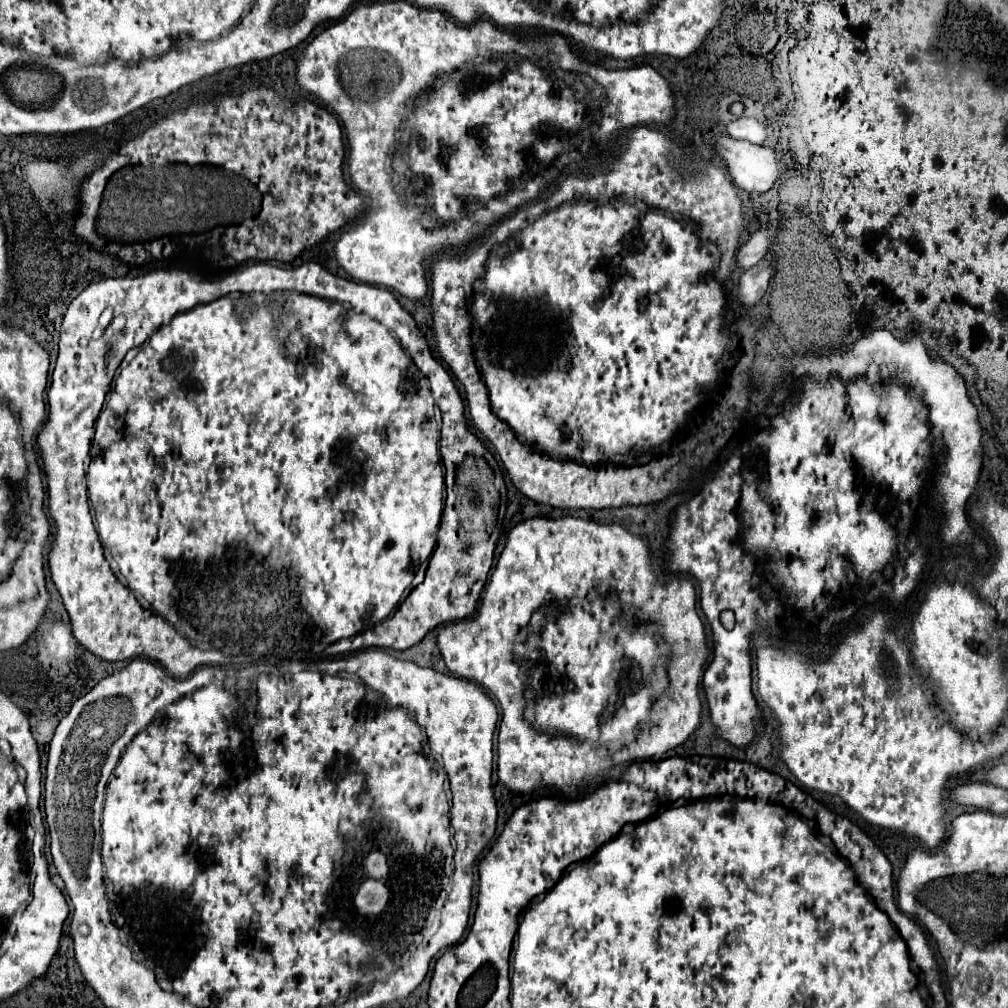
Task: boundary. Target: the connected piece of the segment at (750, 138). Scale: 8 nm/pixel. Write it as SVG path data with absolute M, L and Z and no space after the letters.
M737 118L735 122L731 122L727 126L727 132L731 138L737 138L737 140L747 140L751 144L763 144L765 138L767 138L767 130L765 126L755 120L755 118Z

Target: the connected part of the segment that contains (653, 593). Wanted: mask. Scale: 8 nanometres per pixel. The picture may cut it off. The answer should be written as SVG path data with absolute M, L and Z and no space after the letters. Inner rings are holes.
M537 516L537 518L529 518L529 520L523 520L523 522L519 522L519 524L517 524L517 526L513 526L513 528L511 528L511 530L509 530L509 534L507 534L507 540L505 540L505 548L503 548L503 552L501 552L501 556L499 556L499 560L497 560L497 566L495 566L495 570L493 570L493 574L491 574L491 578L489 578L489 582L487 582L487 586L485 586L485 590L483 590L483 596L481 596L481 604L479 604L479 608L477 608L477 612L475 612L475 614L473 614L473 616L471 616L471 618L469 618L469 620L467 620L467 618L465 618L465 620L461 620L461 622L455 622L455 624L449 624L449 626L443 626L443 628L441 628L441 630L439 630L439 634L437 634L437 646L439 646L439 650L441 650L441 656L443 656L443 660L445 660L445 664L447 664L447 668L449 668L449 672L451 672L451 674L455 674L455 676L457 676L457 678L465 678L465 680L469 680L469 682L475 682L475 684L479 684L479 686L483 686L483 688L485 688L485 690L487 690L487 692L489 692L489 694L491 694L491 696L495 696L495 698L497 698L497 702L499 702L499 706L501 706L501 714L503 714L503 716L501 716L501 724L499 724L499 766L497 766L497 778L498 778L498 780L499 780L499 782L501 782L501 783L502 783L502 784L504 784L504 785L505 785L505 786L507 786L507 787L508 787L508 788L509 788L509 789L510 789L510 790L511 790L511 792L537 792L537 790L557 790L557 794L561 794L561 796L565 796L565 798L575 798L575 796L579 796L579 794L581 794L581 792L583 792L583 790L585 790L585 788L589 788L589 786L591 786L591 784L593 784L593 782L595 782L595 780L599 780L599 778L603 778L603 776L605 776L605 774L607 774L607 770L609 770L609 768L611 768L611 764L621 764L621 762L633 762L633 760L645 760L645 758L659 758L659 756L661 756L661 754L665 754L665 752L667 752L667 750L669 750L669 748L671 748L671 750L673 750L673 748L675 748L675 746L679 746L679 744L683 744L683 742L685 742L685 740L687 740L687 738L689 738L689 736L691 736L691 734L693 734L693 732L695 732L695 730L697 730L697 728L699 728L699 724L701 724L701 700L699 700L699 682L701 682L701 676L703 676L703 666L705 666L705 662L707 662L707 656L709 656L709 650L707 650L707 642L705 642L705 628L703 628L703 622L701 622L701 620L699 620L699 616L697 616L697 610L695 610L695 584L693 584L693 580L691 580L691 578L689 578L689 576L681 576L681 574L667 574L667 572L661 572L661 570L657 570L657 568L655 568L655 566L653 566L653 558L651 558L651 550L649 550L649 546L647 546L647 542L645 542L645 540L643 540L643 538L641 538L641 536L633 536L633 534L631 534L631 532L629 532L629 530L625 530L625 528L623 528L623 526L619 526L619 524L611 524L611 526L603 526L603 524L597 524L597 522L591 522L591 520L583 520L583 518L573 518L573 516L565 516L565 518L557 518L557 520L553 520L553 518L541 518L541 516ZM535 613L536 613L536 614L542 614L542 615L543 615L543 616L539 616L539 615L537 615L537 616L536 616L536 623L535 623L535 625L531 625L531 624L530 624L530 622L529 622L529 618L531 618L531 614L535 614ZM525 626L527 626L527 628L526 628L526 629L528 629L528 636L527 636L527 639L526 639L526 641L525 641L525 647L526 647L526 652L525 652L525 655L524 655L524 658L523 658L523 660L522 660L522 661L521 661L521 662L519 662L519 663L520 663L520 664L517 664L517 656L521 656L521 636L525 636L525 632L521 632L521 630L523 630L523 628L525 628ZM661 636L665 636L665 640L669 640L669 650L671 650L671 652L673 652L673 664L667 664L667 660L669 660L669 650L667 650L667 644L665 644L665 640L663 640L663 638L661 638ZM669 676L671 676L671 696L669 696L669 698L667 698L667 700L663 700L663 698L661 698L661 700L659 700L659 702L657 702L657 712L653 712L653 722L655 722L655 726L653 726L653 722L651 722L651 718L649 718L649 714L651 714L651 710L653 710L653 704L655 704L655 700L657 700L657 698L659 698L659 696L661 696L661 694L667 694L667 690L669 690ZM526 694L531 694L531 696L533 696L533 702L535 702L535 708L533 708L533 710L535 710L535 722L533 722L533 726L531 726L531 724L529 724L529 722L525 722L525 720L523 720L523 716L521 716L521 712L523 712L523 711L524 711L524 709L525 709L525 707L526 707L526 706L527 706L527 697L526 697ZM623 706L625 706L625 716L613 716L613 714L617 714L617 712L619 712L619 708L623 708ZM627 742L633 742L633 744L629 744L629 748L623 748L623 750L621 750L621 752L617 752L617 754L615 754L615 756L605 756L605 754L603 754L603 751L602 751L602 750L600 750L600 749L599 749L599 748L602 748L602 749L603 749L603 750L609 750L609 746L611 746L611 750L613 750L613 748L615 748L615 746L617 746L617 748L621 748L621 746L625 746L625 744L627 744Z

